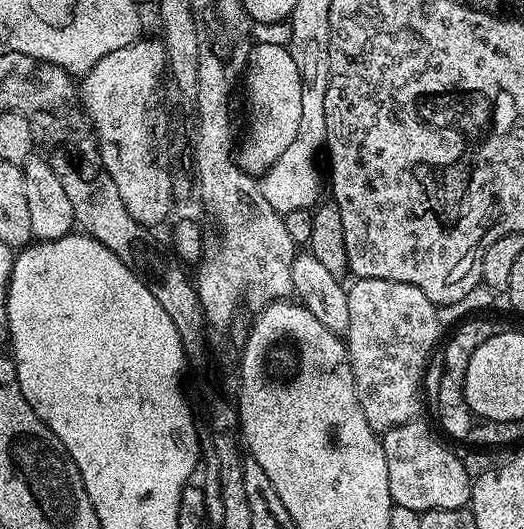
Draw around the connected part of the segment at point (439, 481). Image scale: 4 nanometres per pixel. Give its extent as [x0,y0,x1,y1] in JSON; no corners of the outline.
[381,420,472,512]

